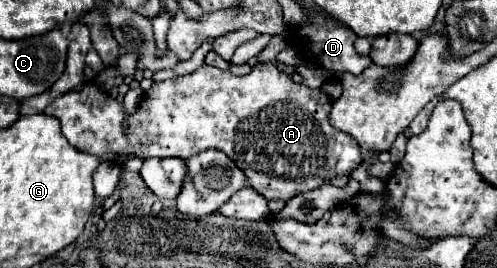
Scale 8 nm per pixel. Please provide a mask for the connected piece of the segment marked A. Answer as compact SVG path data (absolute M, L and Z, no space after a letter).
M260 63L256 65L248 75L244 77L236 77L232 75L230 71L220 71L212 65L202 65L200 69L196 69L194 73L190 75L184 75L184 77L174 77L174 79L166 79L166 81L160 81L160 83L154 83L140 99L138 103L138 109L134 113L126 113L124 105L110 97L110 93L106 89L102 89L98 83L94 81L84 81L80 87L56 97L46 109L44 113L46 115L52 115L60 121L60 131L62 135L68 139L68 143L72 147L76 147L78 151L82 153L90 153L90 155L96 155L100 161L108 161L108 159L116 159L118 163L122 163L122 159L128 159L128 157L142 157L142 159L148 159L148 157L180 157L180 159L186 159L186 157L192 157L204 149L218 149L222 153L226 153L246 175L246 185L252 187L254 191L258 191L262 197L266 197L268 201L270 199L282 199L282 201L288 201L292 199L294 195L298 193L304 193L304 191L312 191L324 183L328 183L328 179L336 177L336 175L348 175L354 167L358 167L362 163L360 159L360 149L356 147L356 141L350 137L350 135L344 135L342 131L336 131L330 123L328 123L328 111L332 107L332 101L330 97L322 91L322 89L310 89L306 85L300 85L300 83L294 83L286 73L282 73L280 69L276 69L272 63Z

